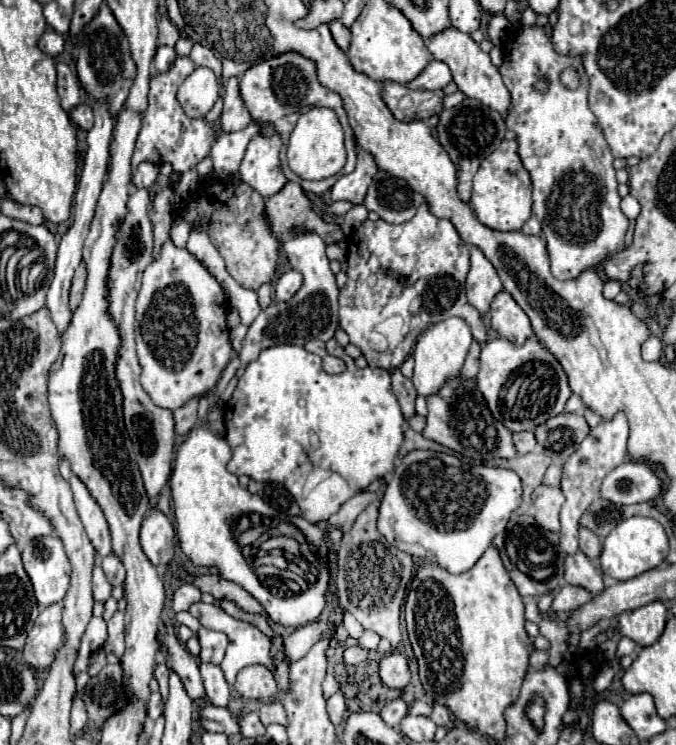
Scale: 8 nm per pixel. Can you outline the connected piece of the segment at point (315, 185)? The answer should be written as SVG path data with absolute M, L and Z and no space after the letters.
M289 51L289 53L281 53L277 57L271 57L267 61L261 61L253 67L249 67L241 79L239 79L239 87L241 87L241 99L247 103L249 111L251 111L251 117L255 121L261 121L261 123L269 123L271 127L265 127L261 133L265 135L273 135L277 133L283 142L283 147L280 151L281 167L283 167L283 173L289 181L295 181L303 187L305 193L315 193L315 195L321 195L325 193L327 189L333 187L333 183L337 181L337 175L335 177L329 177L329 179L321 179L321 181L303 181L301 177L297 177L289 165L287 165L286 148L289 140L289 135L293 131L297 123L297 119L301 117L301 111L305 109L311 109L313 105L319 105L321 107L329 107L337 113L343 129L345 129L345 147L347 147L347 163L343 167L343 171L339 175L347 175L355 169L355 161L357 161L357 151L355 151L355 137L353 137L353 129L347 121L347 113L343 109L343 99L339 93L323 87L319 81L317 81L317 67L315 67L315 61L295 53L295 51Z

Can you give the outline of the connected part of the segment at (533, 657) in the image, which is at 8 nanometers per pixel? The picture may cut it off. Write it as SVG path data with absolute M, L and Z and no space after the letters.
M533 651L531 655L529 655L529 665L533 667L533 669L543 669L543 667L547 667L547 659L549 659L549 653L547 651Z

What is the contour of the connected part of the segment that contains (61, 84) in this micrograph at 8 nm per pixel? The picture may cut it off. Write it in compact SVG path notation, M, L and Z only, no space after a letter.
M57 63L57 93L61 97L61 107L67 113L71 111L71 107L79 103L79 97L81 97L79 79L65 63Z

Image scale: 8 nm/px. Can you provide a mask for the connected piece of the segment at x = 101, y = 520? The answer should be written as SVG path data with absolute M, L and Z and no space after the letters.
M71 475L69 483L71 483L73 495L75 495L77 513L85 525L85 531L87 531L93 547L97 549L97 553L101 557L109 555L111 553L111 535L109 535L109 525L107 525L107 519L105 519L101 507L97 505L97 501L91 497L89 489L77 475Z

